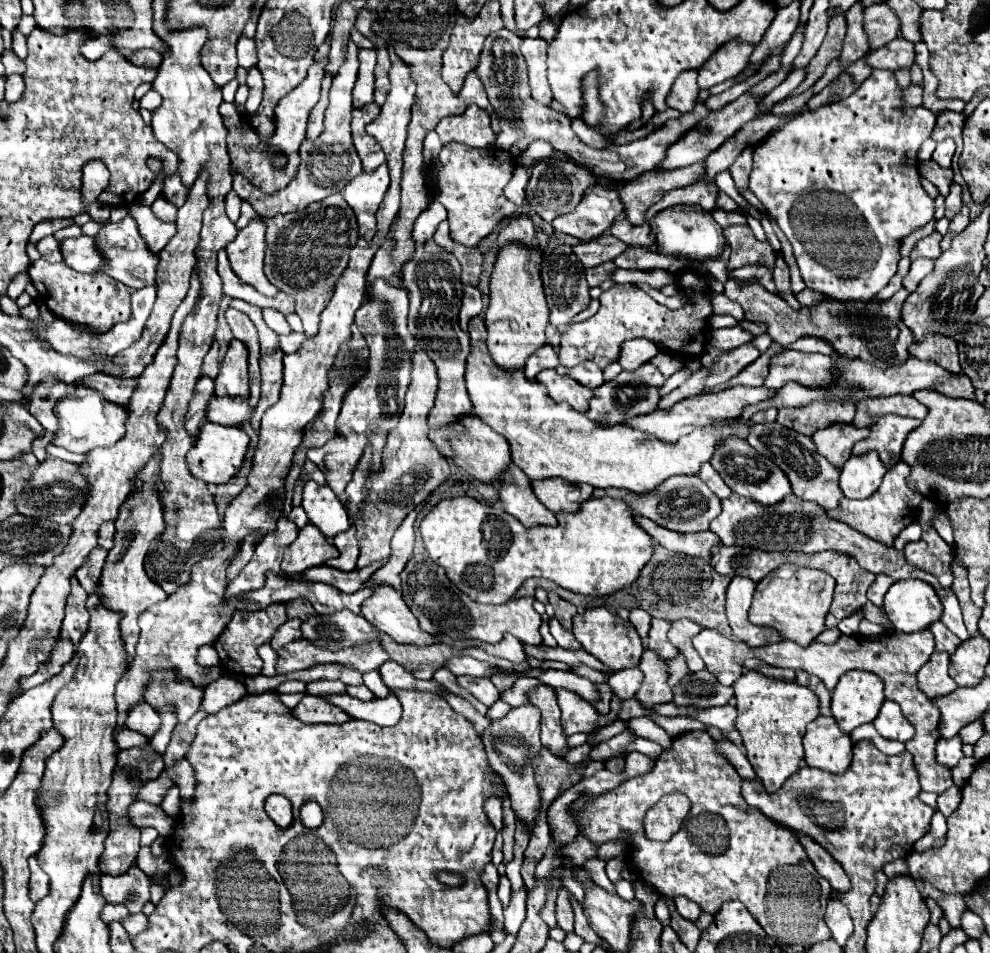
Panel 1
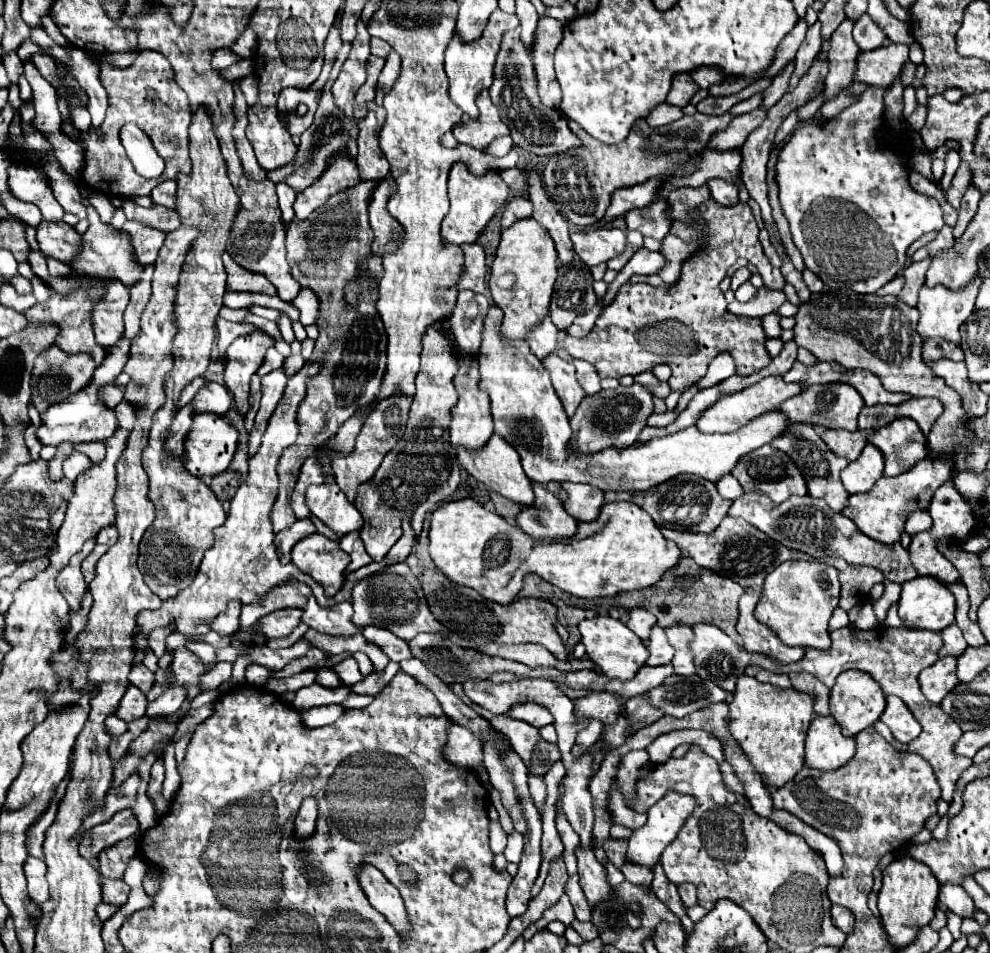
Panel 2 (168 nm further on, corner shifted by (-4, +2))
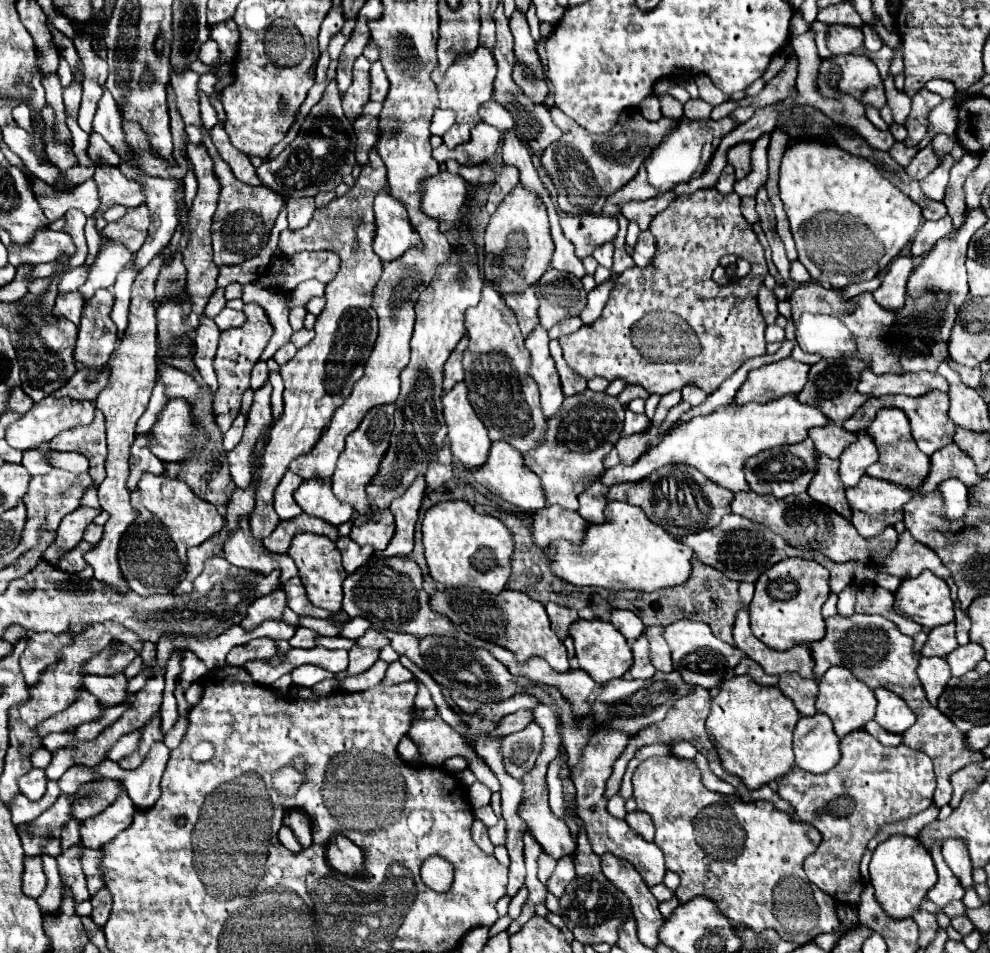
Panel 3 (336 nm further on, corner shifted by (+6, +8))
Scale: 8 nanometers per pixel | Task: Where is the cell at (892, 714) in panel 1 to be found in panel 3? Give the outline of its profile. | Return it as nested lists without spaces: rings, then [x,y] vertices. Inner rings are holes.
[[[878,688],[874,690],[878,706],[876,706],[876,716],[874,720],[888,732],[892,734],[902,734],[904,730],[908,730],[908,726],[912,726],[916,722],[914,712],[908,708],[908,704],[892,694],[886,688]]]

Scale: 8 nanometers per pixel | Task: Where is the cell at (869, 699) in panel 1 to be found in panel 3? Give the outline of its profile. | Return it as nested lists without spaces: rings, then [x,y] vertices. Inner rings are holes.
[[[832,666],[822,676],[820,692],[818,692],[818,698],[816,698],[816,710],[826,714],[832,720],[834,732],[836,732],[838,738],[850,734],[856,728],[864,728],[864,724],[874,718],[874,708],[876,708],[874,692],[864,682],[860,682],[848,668]]]

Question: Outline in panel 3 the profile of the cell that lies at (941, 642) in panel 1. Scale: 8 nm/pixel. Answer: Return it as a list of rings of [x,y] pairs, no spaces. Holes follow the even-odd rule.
[[[944,624],[944,626],[936,626],[934,630],[930,630],[928,640],[922,648],[922,656],[948,656],[954,648],[958,646],[956,636],[954,636],[954,624]]]

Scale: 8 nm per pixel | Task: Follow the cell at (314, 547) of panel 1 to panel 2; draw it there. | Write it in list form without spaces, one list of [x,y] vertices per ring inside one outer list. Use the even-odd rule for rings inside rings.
[[[310,534],[292,550],[292,564],[314,578],[324,588],[326,596],[334,596],[346,582],[346,566],[350,556],[340,550],[340,544],[322,534]]]

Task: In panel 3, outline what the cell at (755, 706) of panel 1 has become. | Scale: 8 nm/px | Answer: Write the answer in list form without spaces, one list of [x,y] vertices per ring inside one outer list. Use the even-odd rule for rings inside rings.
[[[732,676],[720,684],[720,694],[712,700],[712,712],[706,720],[708,736],[714,748],[720,754],[722,766],[726,772],[736,774],[744,780],[744,784],[754,790],[770,780],[784,776],[794,766],[794,752],[792,752],[792,730],[800,718],[792,700],[780,692],[778,686],[760,686],[750,676]]]

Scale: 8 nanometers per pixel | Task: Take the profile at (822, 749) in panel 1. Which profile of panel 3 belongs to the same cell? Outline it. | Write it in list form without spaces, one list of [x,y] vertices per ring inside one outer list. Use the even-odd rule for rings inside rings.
[[[802,716],[794,730],[796,766],[812,774],[828,772],[840,760],[838,742],[828,716]]]

